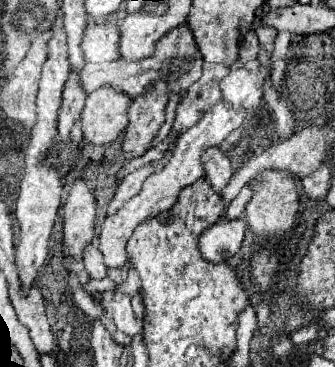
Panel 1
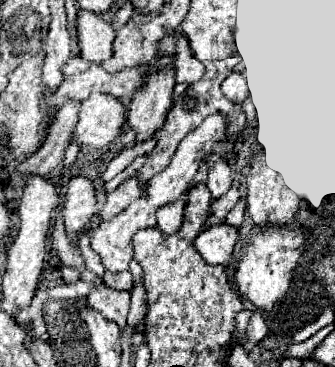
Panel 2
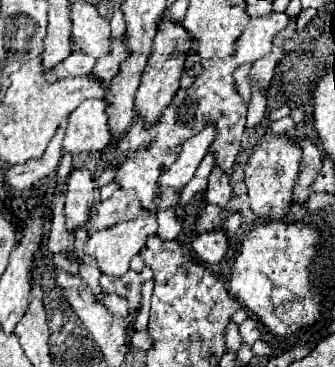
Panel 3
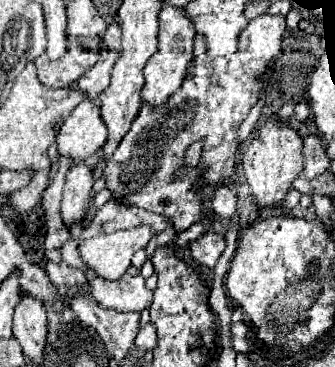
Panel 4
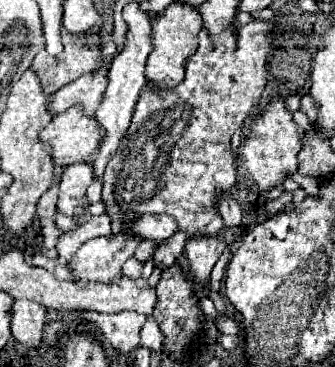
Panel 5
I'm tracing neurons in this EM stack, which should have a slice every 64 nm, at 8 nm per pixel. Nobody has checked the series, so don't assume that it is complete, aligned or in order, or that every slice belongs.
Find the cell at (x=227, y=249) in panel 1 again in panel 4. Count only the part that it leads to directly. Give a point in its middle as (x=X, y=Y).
(x=207, y=251)

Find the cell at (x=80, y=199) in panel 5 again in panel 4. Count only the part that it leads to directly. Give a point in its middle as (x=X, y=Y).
(x=76, y=195)

